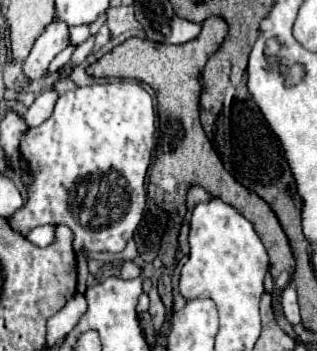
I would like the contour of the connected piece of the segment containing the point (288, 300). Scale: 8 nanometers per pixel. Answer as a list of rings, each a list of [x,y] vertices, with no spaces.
[[[287,285],[281,293],[281,305],[283,305],[283,313],[286,319],[289,319],[291,325],[301,323],[300,309],[297,301],[297,291],[295,285]]]

